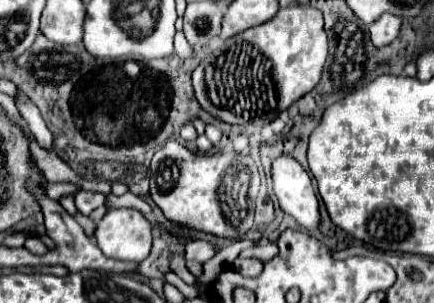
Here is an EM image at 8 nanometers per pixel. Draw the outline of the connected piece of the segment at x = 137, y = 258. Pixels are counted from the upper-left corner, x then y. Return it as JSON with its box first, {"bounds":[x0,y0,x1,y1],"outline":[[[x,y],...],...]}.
{"bounds":[95,209,151,263],"outline":[[[137,209],[107,211],[95,229],[97,247],[105,257],[141,263],[151,251],[151,225]]]}

